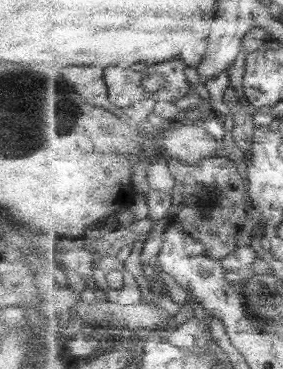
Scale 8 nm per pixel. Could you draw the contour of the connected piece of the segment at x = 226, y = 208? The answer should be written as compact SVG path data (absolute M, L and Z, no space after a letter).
M227 154L207 158L193 165L173 160L169 165L176 176L174 203L171 213L169 213L169 219L173 224L180 226L186 233L191 234L194 239L204 242L209 255L213 258L222 260L233 251L250 246L253 239L255 239L255 235L261 229L264 230L264 234L266 233L267 225L263 220L263 214L261 214L259 208L253 206L253 198L251 198L249 187L247 189L248 179L245 179L245 175L239 171L237 163L233 159L229 159Z

